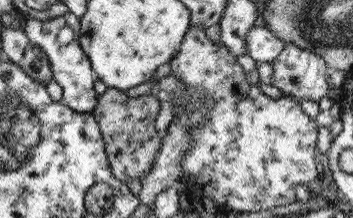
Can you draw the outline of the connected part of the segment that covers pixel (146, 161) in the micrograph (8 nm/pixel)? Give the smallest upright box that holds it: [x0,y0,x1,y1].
[91,88,160,183]

